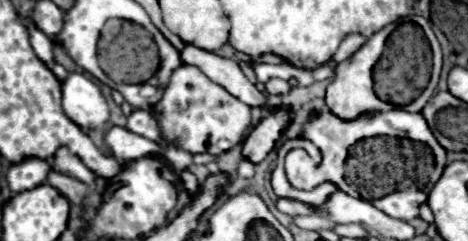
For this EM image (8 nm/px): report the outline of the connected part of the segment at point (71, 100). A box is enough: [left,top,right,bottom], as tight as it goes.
[62,72,108,130]

